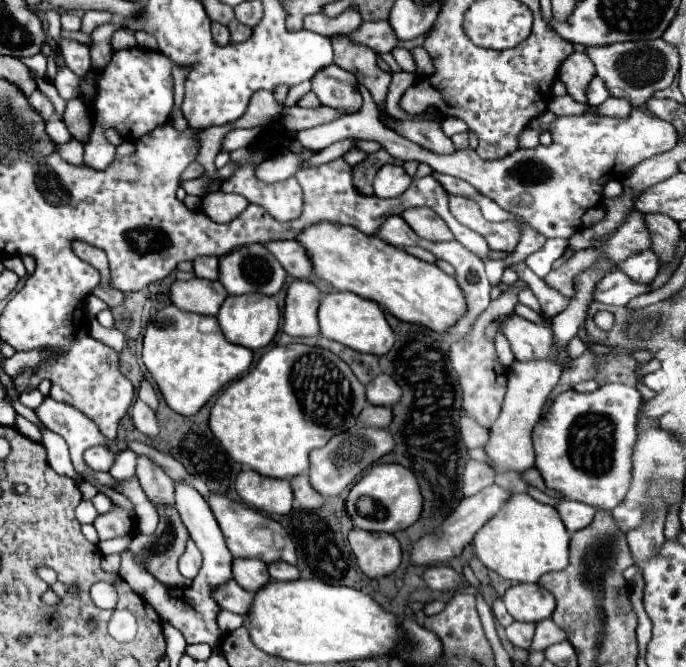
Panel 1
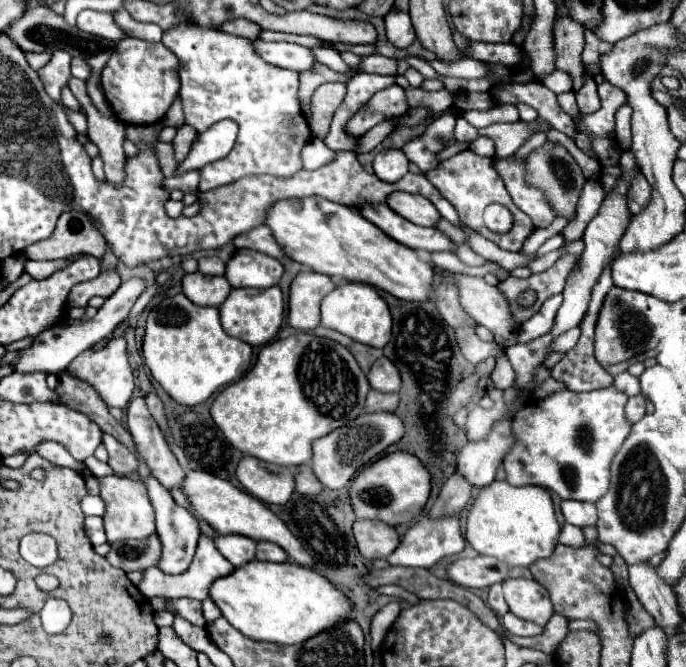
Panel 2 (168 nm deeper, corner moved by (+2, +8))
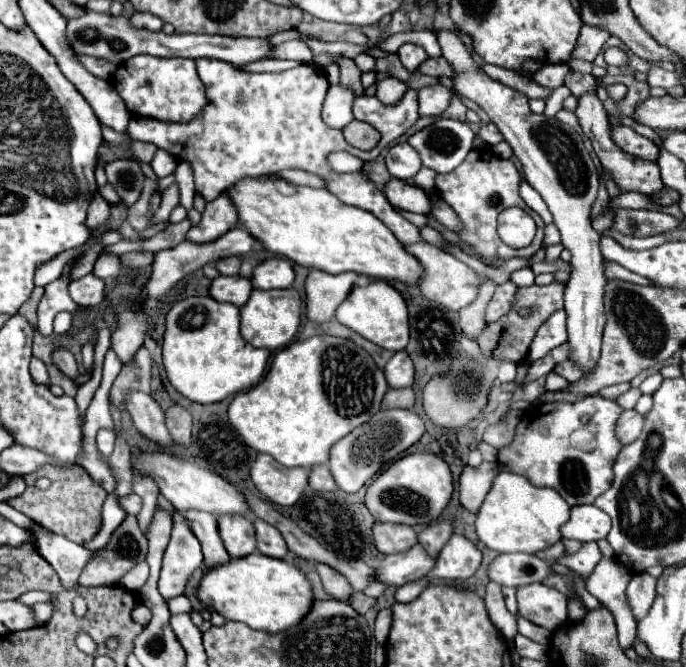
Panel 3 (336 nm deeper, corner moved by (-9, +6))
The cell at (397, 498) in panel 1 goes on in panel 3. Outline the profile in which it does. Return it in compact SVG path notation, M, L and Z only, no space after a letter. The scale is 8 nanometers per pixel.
M407 454L389 464L369 486L365 506L379 522L431 524L441 516L453 494L453 478L447 462L435 454Z

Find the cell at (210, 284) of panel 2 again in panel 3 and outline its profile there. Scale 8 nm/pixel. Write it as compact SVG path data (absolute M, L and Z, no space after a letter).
M219 276L213 280L209 294L215 300L231 302L235 306L243 306L253 292L251 280L243 276Z

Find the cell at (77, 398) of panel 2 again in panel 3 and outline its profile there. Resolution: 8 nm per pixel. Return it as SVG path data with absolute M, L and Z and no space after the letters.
M55 348L55 350L53 350L53 362L55 362L55 366L57 366L65 376L71 376L71 378L79 376L79 372L77 372L77 362L75 362L73 354L71 354L67 348Z

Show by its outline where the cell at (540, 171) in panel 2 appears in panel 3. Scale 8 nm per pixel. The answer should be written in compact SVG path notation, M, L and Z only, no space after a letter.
M441 30L437 32L437 40L443 50L443 58L455 68L457 76L453 78L453 88L477 102L491 122L499 128L503 138L511 144L513 154L523 164L525 180L543 196L547 202L555 224L561 232L563 246L571 252L573 274L565 286L565 312L567 312L567 334L569 334L569 360L575 362L583 370L583 376L591 374L597 366L601 354L601 334L605 326L605 310L603 310L603 286L607 278L603 274L603 256L599 252L599 234L591 228L591 206L597 198L597 172L591 162L591 154L587 152L581 134L559 122L557 118L549 118L545 114L531 112L527 104L527 96L519 90L503 86L501 82L491 80L471 58L469 50L457 36L457 32Z

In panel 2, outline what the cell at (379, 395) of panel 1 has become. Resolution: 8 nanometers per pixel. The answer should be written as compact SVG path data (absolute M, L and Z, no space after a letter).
M380 358L368 372L368 382L378 392L398 392L400 390L400 374L396 366L388 358Z

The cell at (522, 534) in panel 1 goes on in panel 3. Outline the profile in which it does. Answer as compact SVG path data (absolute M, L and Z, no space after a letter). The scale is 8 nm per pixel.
M499 472L477 514L475 526L479 538L491 550L535 554L539 550L549 548L561 538L559 528L567 520L569 520L569 504L553 488L533 486L521 474Z

